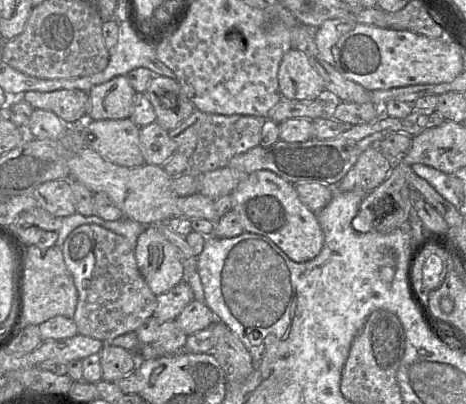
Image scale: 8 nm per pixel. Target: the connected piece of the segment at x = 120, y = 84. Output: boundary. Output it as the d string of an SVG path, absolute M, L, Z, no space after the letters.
M119 75L108 82L95 85L88 93L90 96L88 119L130 118L136 92L126 76Z

